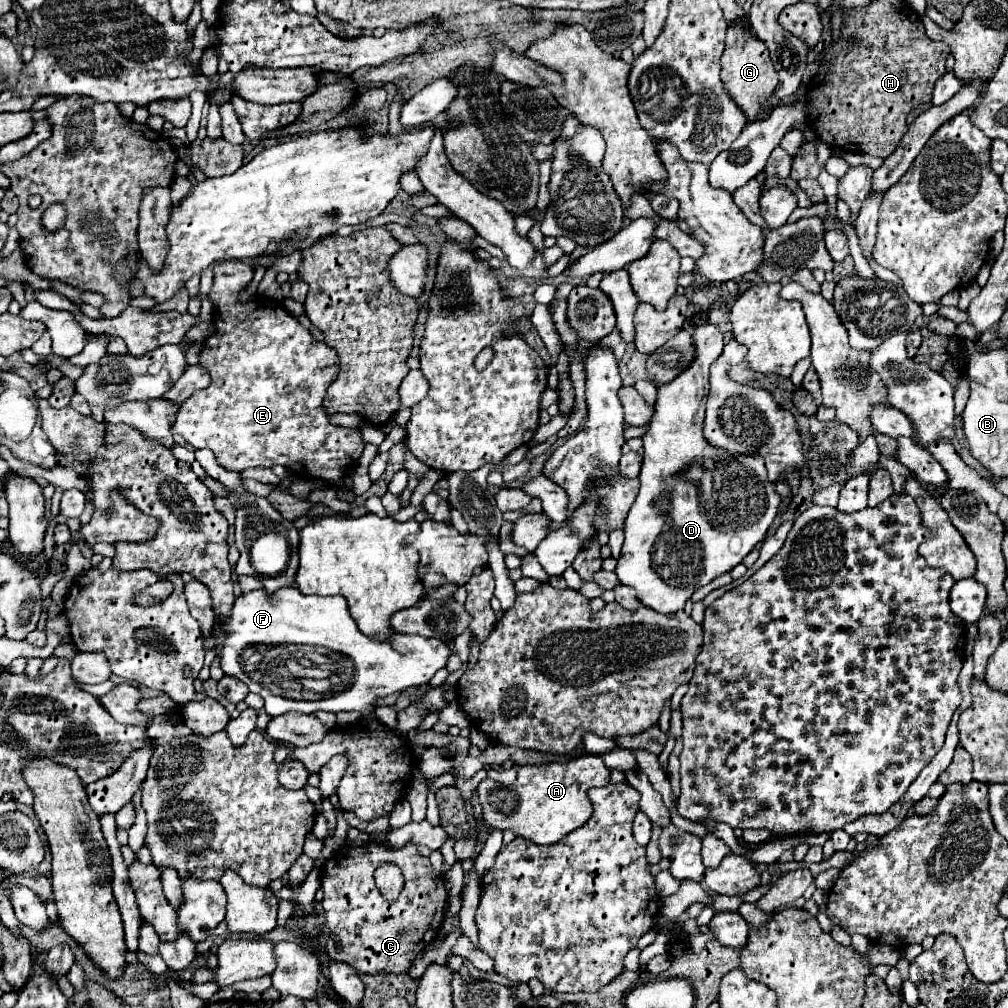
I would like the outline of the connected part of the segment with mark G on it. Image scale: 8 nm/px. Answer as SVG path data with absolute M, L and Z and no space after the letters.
M736 19L728 25L726 47L724 47L720 65L722 65L722 81L726 85L726 91L734 97L738 107L746 113L748 121L752 121L768 105L766 97L774 93L778 85L778 73L774 71L766 43L756 37L756 33L752 31L746 19Z

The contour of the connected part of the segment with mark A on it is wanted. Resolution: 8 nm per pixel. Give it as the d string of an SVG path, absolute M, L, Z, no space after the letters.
M578 755L566 763L548 765L520 765L518 777L512 785L500 785L492 779L484 779L478 785L478 799L484 821L492 829L512 831L518 837L530 839L540 845L556 843L570 831L578 829L592 813L588 801L588 789L608 785L610 769L598 755Z

